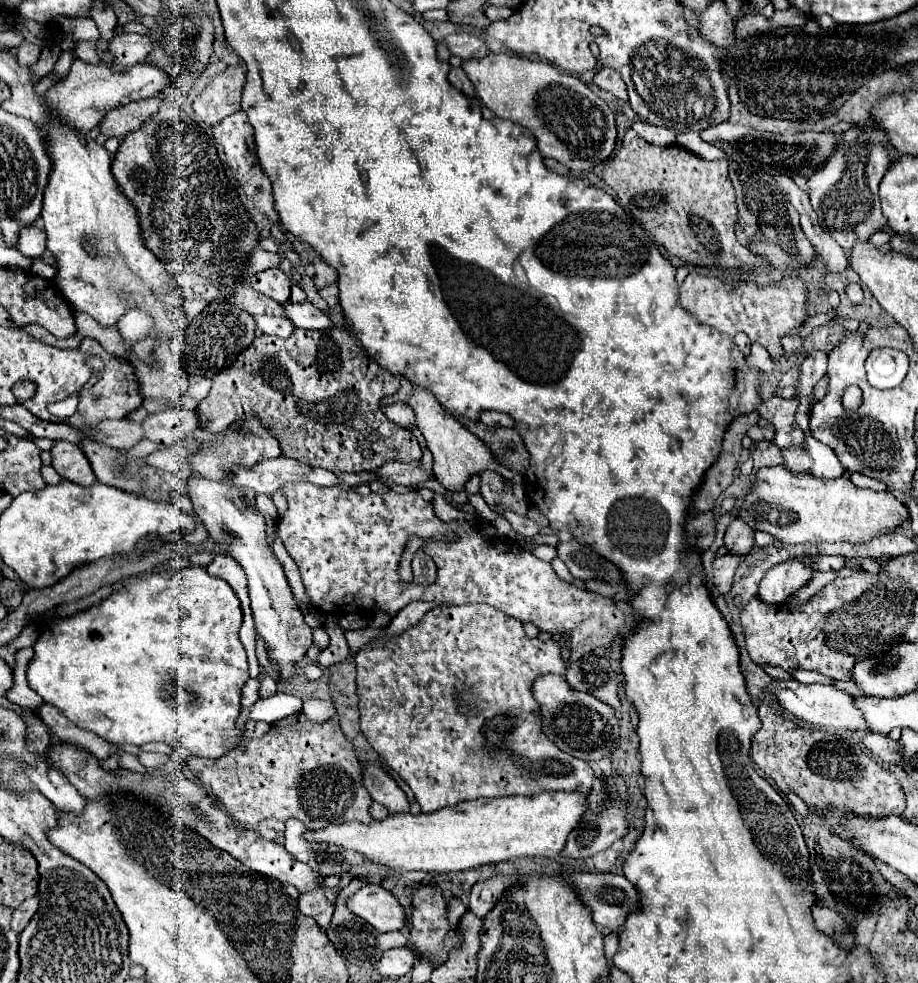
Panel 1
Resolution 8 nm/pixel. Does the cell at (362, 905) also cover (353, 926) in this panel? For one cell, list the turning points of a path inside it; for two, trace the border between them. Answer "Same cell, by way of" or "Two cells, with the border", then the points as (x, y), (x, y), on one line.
Two cells, with the border (352, 895), (347, 902), (348, 909), (354, 915), (360, 917), (360, 919), (367, 921), (368, 926), (372, 926), (377, 932), (406, 931)

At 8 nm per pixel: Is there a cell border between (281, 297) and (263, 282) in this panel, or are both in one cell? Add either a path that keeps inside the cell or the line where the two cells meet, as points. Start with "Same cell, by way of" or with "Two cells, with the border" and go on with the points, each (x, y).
Same cell, by way of (280, 292), (274, 284)

